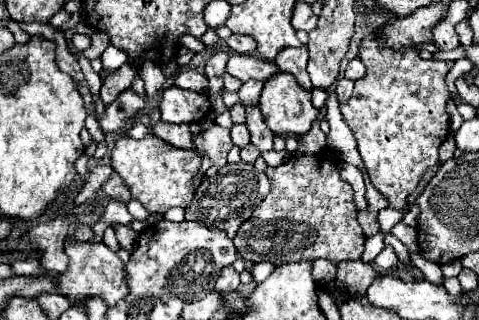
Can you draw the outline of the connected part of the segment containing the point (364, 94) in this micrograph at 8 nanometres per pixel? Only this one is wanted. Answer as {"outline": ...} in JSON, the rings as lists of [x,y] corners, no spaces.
{"outline":[[[375,35],[361,41],[359,59],[365,63],[367,73],[355,83],[351,99],[341,105],[341,113],[357,139],[371,183],[375,189],[383,189],[389,207],[405,209],[407,197],[417,189],[425,171],[437,165],[437,149],[449,135],[449,117],[445,113],[449,89],[445,77],[453,61],[425,61],[415,49],[401,53],[381,49]]]}

